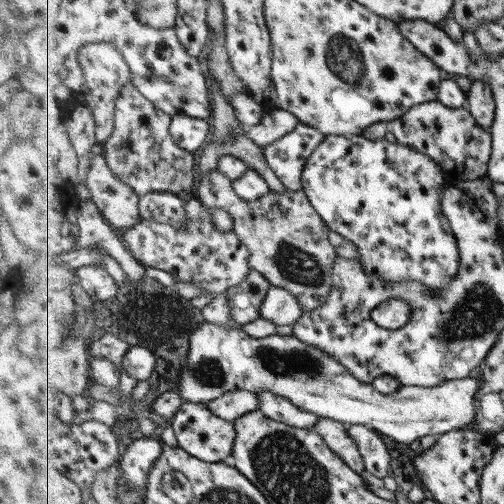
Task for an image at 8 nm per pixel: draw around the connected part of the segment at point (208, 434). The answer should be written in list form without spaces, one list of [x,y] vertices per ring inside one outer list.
[[[184,402],[171,422],[177,434],[177,443],[191,456],[196,456],[205,462],[223,462],[233,454],[235,438],[237,437],[235,422],[217,416],[209,409],[207,403]]]

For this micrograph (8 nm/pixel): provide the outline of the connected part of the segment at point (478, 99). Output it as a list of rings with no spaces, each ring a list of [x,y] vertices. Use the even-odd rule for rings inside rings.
[[[472,81],[468,91],[467,108],[473,113],[477,122],[490,132],[496,113],[496,98],[492,84]]]

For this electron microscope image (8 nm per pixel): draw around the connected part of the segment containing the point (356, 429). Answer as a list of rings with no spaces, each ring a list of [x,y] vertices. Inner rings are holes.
[[[361,424],[348,426],[348,432],[363,455],[366,470],[378,478],[389,476],[393,458],[379,433]]]

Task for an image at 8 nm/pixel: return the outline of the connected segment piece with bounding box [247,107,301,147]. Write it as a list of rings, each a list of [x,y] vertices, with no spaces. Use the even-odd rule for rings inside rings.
[[[280,107],[268,108],[258,125],[247,127],[248,135],[260,146],[269,146],[293,132],[300,120],[292,112]]]

